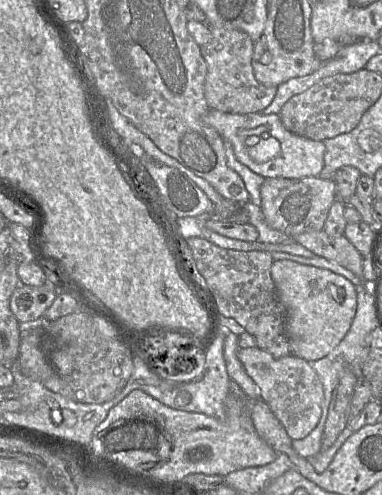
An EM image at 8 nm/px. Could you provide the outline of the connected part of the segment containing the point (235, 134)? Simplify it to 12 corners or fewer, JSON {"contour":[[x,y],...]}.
{"contour":[[279,114],[202,121],[264,178],[318,177],[326,147]]}

